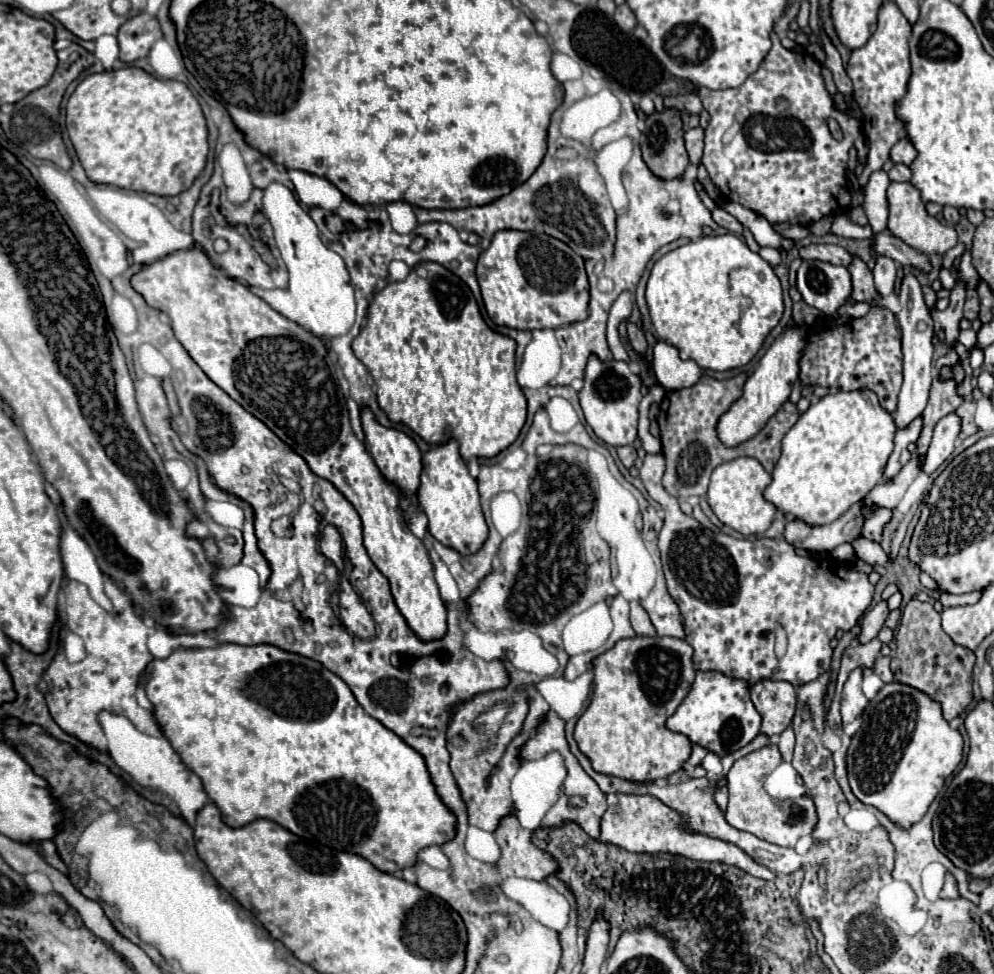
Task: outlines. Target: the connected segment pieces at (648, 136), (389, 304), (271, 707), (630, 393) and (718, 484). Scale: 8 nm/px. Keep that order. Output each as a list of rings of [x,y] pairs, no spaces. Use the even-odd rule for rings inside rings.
[[[666,107],[648,115],[644,141],[640,139],[640,149],[644,161],[658,177],[682,177],[688,167],[682,113],[674,107]]]
[[[426,261],[420,263],[416,267],[412,267],[410,275],[404,281],[390,281],[382,291],[378,291],[374,295],[374,299],[368,305],[368,313],[366,313],[366,325],[364,329],[358,333],[358,337],[352,341],[352,351],[354,355],[366,365],[366,369],[372,373],[374,383],[376,383],[376,397],[380,407],[386,411],[386,415],[394,421],[394,423],[404,423],[408,425],[414,433],[418,433],[426,443],[438,445],[438,443],[446,443],[450,437],[460,441],[460,455],[468,461],[470,457],[494,457],[498,455],[502,449],[506,449],[508,445],[512,445],[520,433],[520,429],[524,427],[526,421],[526,397],[516,381],[516,367],[514,367],[514,351],[516,351],[516,341],[508,335],[496,333],[494,329],[490,329],[486,325],[486,321],[480,315],[478,303],[470,291],[470,287],[454,273],[450,273],[450,269],[446,269],[444,265]]]
[[[222,643],[216,649],[178,649],[168,659],[154,659],[148,663],[144,671],[146,695],[154,705],[154,717],[164,731],[164,737],[170,741],[174,751],[182,757],[186,767],[194,771],[208,793],[208,797],[216,803],[222,811],[222,819],[230,827],[244,827],[256,819],[270,819],[278,825],[286,827],[294,835],[320,841],[336,851],[348,851],[354,855],[364,857],[370,861],[378,871],[384,873],[398,873],[402,869],[414,867],[418,861],[418,853],[430,845],[442,845],[454,839],[454,813],[442,805],[434,783],[430,781],[430,773],[426,769],[424,757],[406,745],[396,733],[386,729],[378,719],[364,713],[356,697],[352,695],[350,687],[332,671],[322,667],[318,661],[312,661],[302,655],[294,655],[282,651],[274,645],[256,645],[256,647],[242,647],[232,643]]]
[[[590,357],[586,363],[584,387],[578,391],[578,397],[588,425],[606,445],[632,445],[638,437],[638,403],[642,399],[640,387],[640,377],[630,371],[626,361],[598,361],[598,357]]]
[[[738,457],[714,469],[708,489],[708,503],[724,525],[734,527],[742,535],[762,535],[774,521],[776,507],[764,499],[764,489],[770,485],[772,475],[752,457]]]

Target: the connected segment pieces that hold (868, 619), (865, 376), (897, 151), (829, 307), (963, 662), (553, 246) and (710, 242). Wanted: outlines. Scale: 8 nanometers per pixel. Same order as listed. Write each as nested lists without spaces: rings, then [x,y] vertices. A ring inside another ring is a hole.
[[[880,601],[880,603],[876,603],[872,609],[868,609],[866,615],[864,615],[862,627],[860,627],[858,641],[860,641],[860,643],[866,643],[866,641],[874,639],[874,637],[878,635],[878,631],[882,629],[882,625],[884,625],[888,613],[890,613],[890,609],[888,609],[888,603],[886,603],[886,601]]]
[[[870,307],[868,315],[862,319],[810,333],[800,359],[800,379],[802,385],[838,387],[844,391],[872,389],[878,395],[880,405],[892,413],[902,385],[902,347],[894,315],[886,307]]]
[[[908,137],[900,139],[890,151],[892,161],[894,163],[904,163],[904,165],[910,165],[916,159],[916,155],[918,155],[918,151],[914,149],[914,145],[912,145],[912,141]]]
[[[802,261],[796,287],[802,299],[824,315],[834,315],[852,293],[848,269],[824,261]]]
[[[916,597],[910,599],[902,611],[900,627],[896,633],[896,653],[892,655],[890,669],[894,679],[916,687],[936,699],[942,705],[946,721],[958,717],[972,701],[972,669],[976,655],[962,645],[954,645],[940,625],[940,613],[932,603],[922,603]]]
[[[542,229],[534,231],[498,231],[492,239],[492,245],[480,255],[476,277],[482,289],[482,299],[490,319],[496,325],[506,325],[514,329],[556,329],[566,323],[584,321],[588,317],[588,279],[584,271],[584,259],[574,253],[566,243],[542,233]]]
[[[714,235],[714,237],[702,237],[702,239],[696,239],[696,241],[690,241],[678,249],[672,249],[670,253],[662,255],[652,271],[650,271],[650,277],[648,277],[648,285],[646,285],[646,303],[648,307],[652,307],[652,323],[654,323],[654,329],[656,329],[656,335],[660,341],[664,343],[670,343],[674,345],[678,351],[680,351],[680,357],[682,359],[694,359],[702,369],[712,369],[712,371],[728,371],[728,369],[738,369],[738,367],[744,367],[762,347],[766,335],[778,325],[780,317],[782,317],[782,311],[784,311],[784,305],[782,305],[782,291],[774,291],[774,271],[772,267],[754,251],[748,249],[748,245],[736,237],[736,235]]]

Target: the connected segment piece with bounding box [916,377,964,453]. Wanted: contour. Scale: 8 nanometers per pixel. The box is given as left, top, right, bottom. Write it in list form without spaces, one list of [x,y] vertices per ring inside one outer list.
[[[934,377],[932,389],[930,389],[930,399],[928,399],[926,409],[924,409],[924,429],[922,429],[922,435],[916,443],[920,447],[918,449],[920,453],[924,453],[926,447],[930,445],[932,429],[938,423],[938,419],[942,419],[944,415],[956,411],[962,401],[964,399],[956,393],[956,381],[954,379],[942,381],[940,377]]]

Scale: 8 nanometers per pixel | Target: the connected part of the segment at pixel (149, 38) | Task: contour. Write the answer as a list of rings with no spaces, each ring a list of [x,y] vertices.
[[[146,11],[138,13],[138,17],[128,19],[118,29],[118,45],[120,45],[120,61],[132,63],[148,55],[150,47],[162,39],[160,23],[154,15]]]

